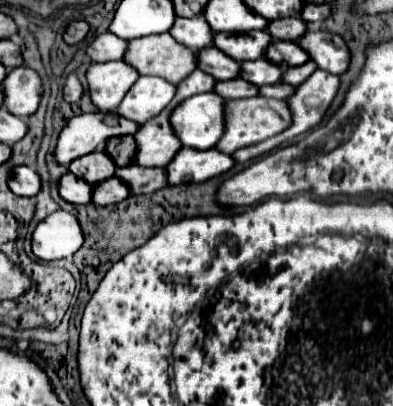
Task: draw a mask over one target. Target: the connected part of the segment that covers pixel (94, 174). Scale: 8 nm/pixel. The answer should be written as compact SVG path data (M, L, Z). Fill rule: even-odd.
M95 150L83 158L77 158L69 164L69 172L87 180L89 184L99 184L101 180L107 180L115 174L117 166L111 160L111 156L107 156L107 152Z

